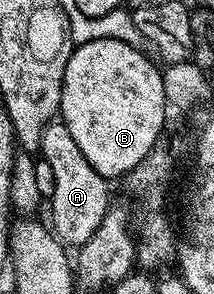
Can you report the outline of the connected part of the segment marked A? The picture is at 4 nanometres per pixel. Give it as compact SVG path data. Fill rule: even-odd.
M60 119L50 121L43 131L40 156L47 163L51 163L51 172L55 174L55 191L51 198L53 204L52 232L58 241L69 247L79 247L95 235L95 227L103 223L103 215L111 204L109 198L110 182L87 163L83 151L75 144L71 131L67 131L65 122Z

